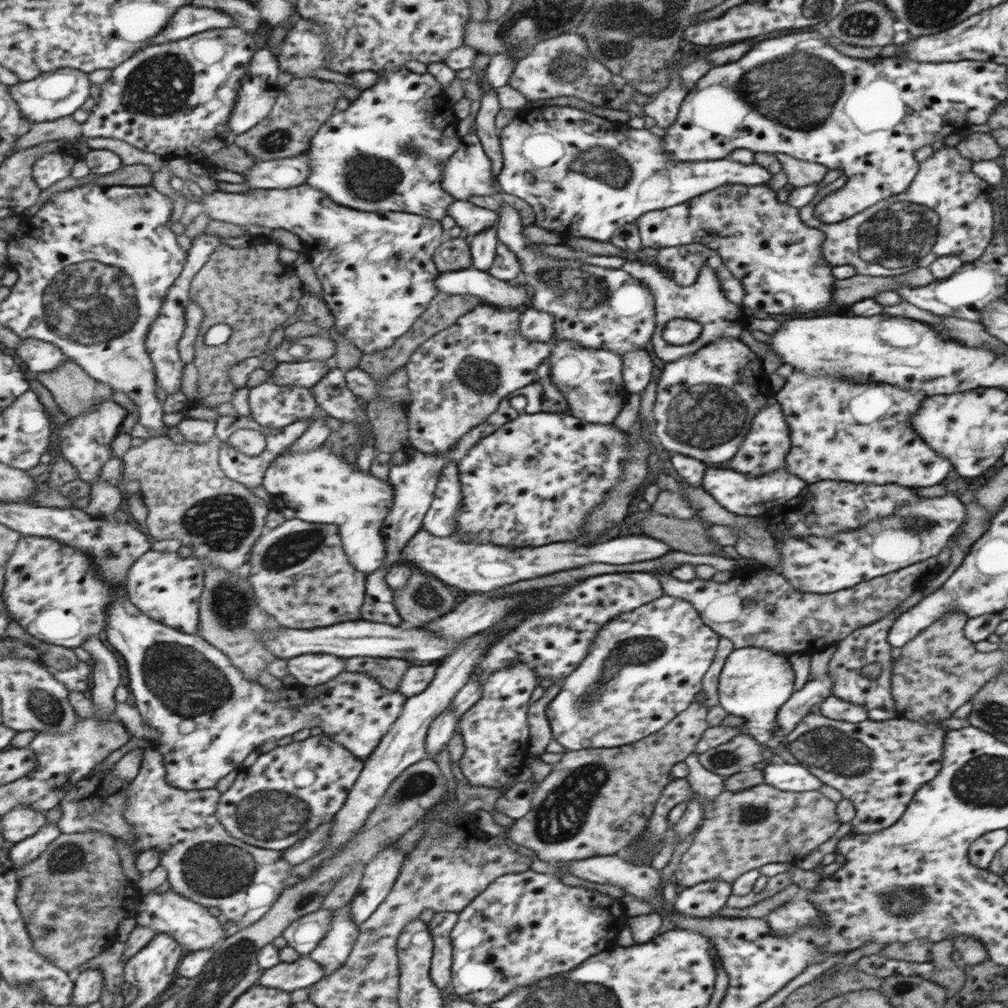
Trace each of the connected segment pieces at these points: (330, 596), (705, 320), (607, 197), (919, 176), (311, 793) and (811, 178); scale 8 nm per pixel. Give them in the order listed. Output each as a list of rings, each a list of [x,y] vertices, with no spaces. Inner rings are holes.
[[[300,518],[289,519],[283,526],[261,537],[252,552],[254,569],[249,577],[260,606],[287,628],[316,629],[360,620],[362,606],[366,604],[367,573],[359,572],[352,566],[344,544],[340,526],[307,522]]]
[[[626,260],[621,269],[628,271],[635,279],[640,279],[652,291],[652,294],[656,294],[656,310],[660,310],[660,318],[656,318],[660,322],[660,338],[656,336],[656,342],[651,342],[650,348],[653,356],[657,356],[662,362],[679,361],[681,358],[698,352],[710,342],[718,340],[718,338],[740,339],[742,332],[748,328],[750,320],[753,320],[750,316],[744,316],[744,312],[740,310],[738,304],[734,304],[734,302],[726,298],[722,287],[720,287],[720,279],[718,279],[716,271],[712,267],[708,267],[708,265],[700,268],[698,280],[690,286],[682,286],[676,283],[672,279],[672,274],[664,271],[658,265],[645,264],[640,261],[627,262]],[[677,319],[698,322],[698,324],[702,325],[702,334],[694,342],[684,344],[684,346],[670,344],[662,337],[662,330],[664,330],[664,326],[668,322]]]
[[[555,105],[520,112],[498,134],[504,162],[497,177],[499,190],[525,200],[533,208],[536,226],[567,238],[612,241],[620,228],[638,221],[644,213],[668,209],[728,184],[767,185],[772,176],[758,163],[748,165],[730,157],[712,161],[674,161],[664,149],[663,138],[654,136],[650,129],[636,129],[572,106]]]
[[[945,146],[943,149],[936,149],[930,158],[919,162],[919,173],[916,174],[915,181],[903,193],[892,195],[846,221],[823,223],[815,214],[815,206],[824,196],[836,194],[837,190],[846,184],[848,179],[842,175],[825,187],[819,186],[816,196],[799,209],[800,219],[807,226],[824,232],[826,240],[823,244],[823,255],[830,265],[833,267],[852,265],[861,275],[899,275],[912,268],[929,267],[940,257],[956,256],[964,263],[969,263],[982,257],[987,246],[994,240],[992,226],[994,226],[994,213],[997,210],[997,205],[991,197],[990,184],[972,172],[974,162],[962,157],[956,147]]]
[[[323,732],[304,741],[277,746],[269,753],[264,753],[254,766],[244,764],[239,769],[236,784],[224,793],[223,801],[220,802],[219,815],[224,825],[236,838],[244,842],[286,851],[316,833],[320,825],[335,820],[337,814],[347,805],[351,790],[363,770],[363,760],[356,758],[352,750],[339,738],[335,739]]]
[[[774,154],[781,162],[783,172],[788,177],[789,188],[803,188],[810,184],[818,184],[829,168],[817,162],[800,160],[788,154]]]

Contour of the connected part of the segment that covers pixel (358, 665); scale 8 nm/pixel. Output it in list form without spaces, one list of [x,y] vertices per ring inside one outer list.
[[[354,657],[347,660],[346,672],[372,674],[384,687],[398,691],[408,661],[398,658]]]

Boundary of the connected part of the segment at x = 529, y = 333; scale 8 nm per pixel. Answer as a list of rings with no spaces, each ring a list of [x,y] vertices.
[[[528,306],[522,311],[520,332],[528,342],[550,342],[554,338],[555,318],[552,314]]]

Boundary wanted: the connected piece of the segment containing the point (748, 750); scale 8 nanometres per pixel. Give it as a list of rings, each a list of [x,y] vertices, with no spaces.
[[[740,733],[721,744],[699,755],[700,764],[710,772],[720,776],[730,776],[754,764],[760,765],[767,758],[764,746],[754,737]]]

